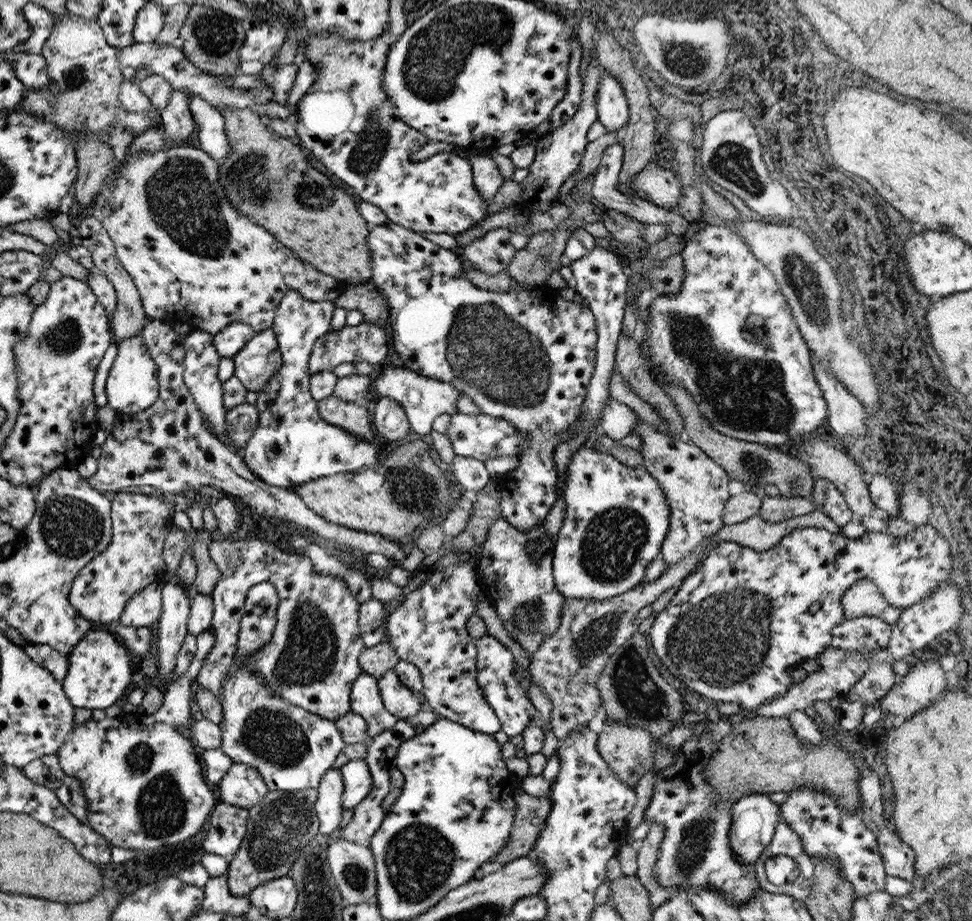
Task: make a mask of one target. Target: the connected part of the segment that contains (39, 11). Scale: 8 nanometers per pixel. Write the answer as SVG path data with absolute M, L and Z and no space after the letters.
M29 2L23 6L22 16L29 24L30 34L15 50L39 55L45 40L49 37L50 29L54 26L54 17L48 11Z

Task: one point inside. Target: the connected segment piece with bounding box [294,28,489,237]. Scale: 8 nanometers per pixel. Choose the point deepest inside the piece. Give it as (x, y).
(344, 120)

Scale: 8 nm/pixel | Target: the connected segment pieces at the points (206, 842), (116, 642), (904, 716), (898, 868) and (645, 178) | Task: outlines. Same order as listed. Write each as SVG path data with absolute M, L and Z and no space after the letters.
M217 802L208 816L209 829L202 842L204 852L223 857L237 852L247 830L248 816L248 809Z
M87 630L83 634L68 654L67 672L60 681L73 708L104 709L121 698L134 670L128 651L116 636L107 631Z
M937 656L925 660L919 658L910 665L911 670L893 683L879 700L881 712L893 713L900 720L909 720L923 712L927 704L935 702L947 690Z
M881 818L874 823L877 825L877 850L879 850L886 876L896 876L911 881L915 878L914 852L897 834L891 834L887 830Z
M648 162L629 183L631 183L631 189L633 189L636 198L651 201L651 203L669 211L678 208L679 191L681 191L679 182L677 182L674 173L668 169Z

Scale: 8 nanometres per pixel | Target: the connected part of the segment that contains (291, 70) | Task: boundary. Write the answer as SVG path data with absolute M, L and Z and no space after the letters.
M293 63L279 65L279 67L271 67L271 65L267 64L258 72L258 74L261 74L262 82L272 93L270 100L289 108L289 110L292 107L287 105L287 96L293 86L295 72L297 72L297 67Z

